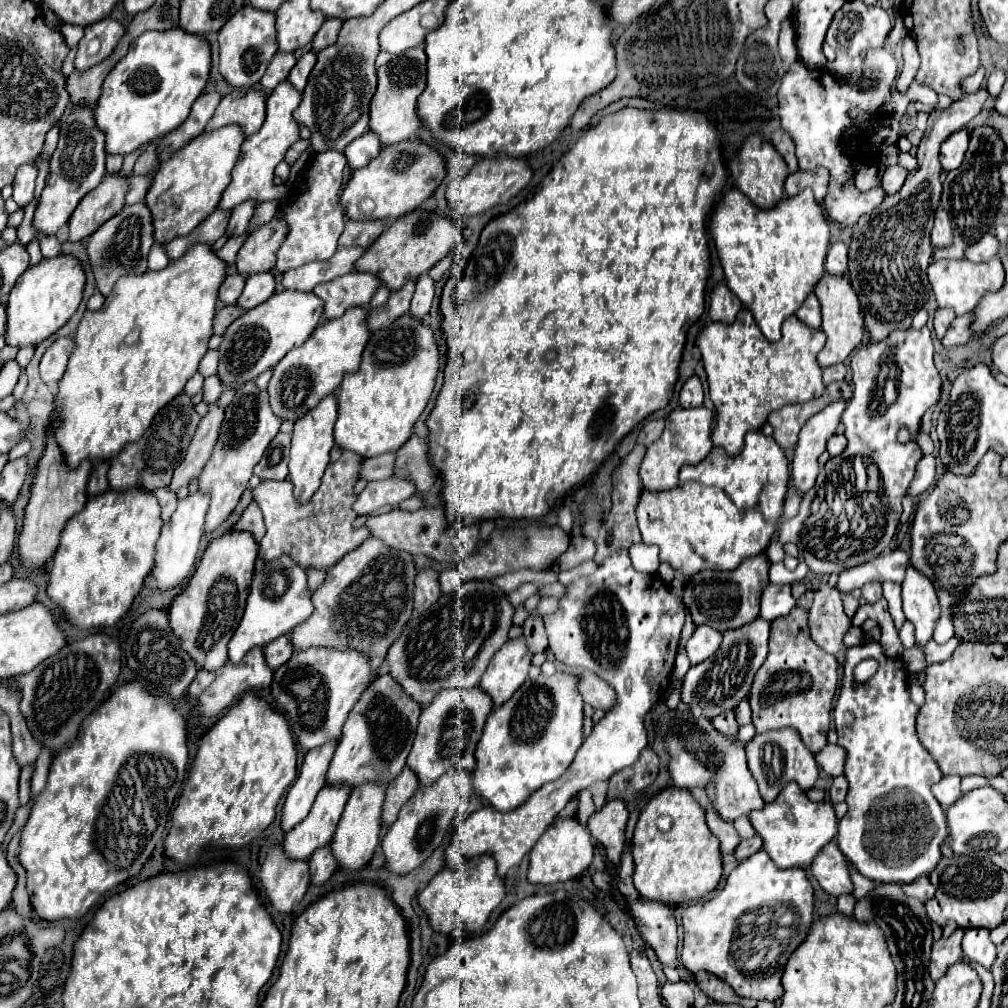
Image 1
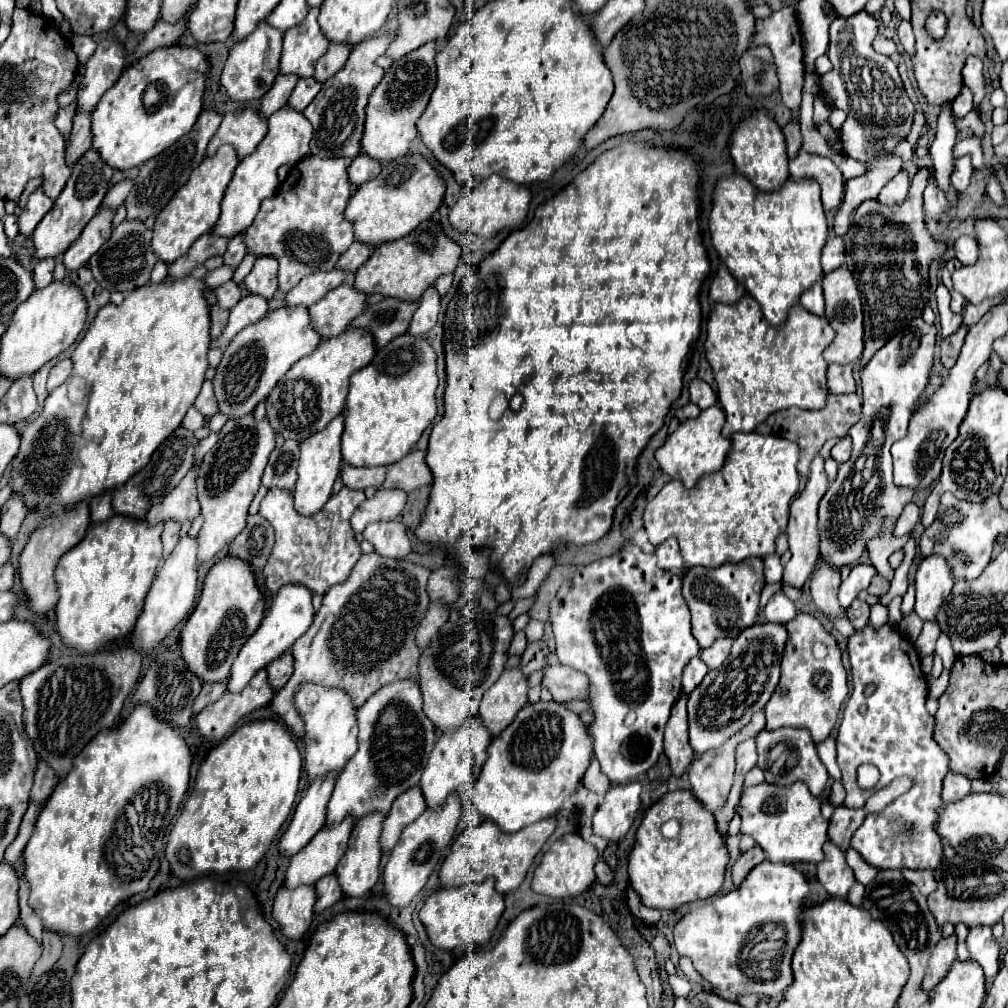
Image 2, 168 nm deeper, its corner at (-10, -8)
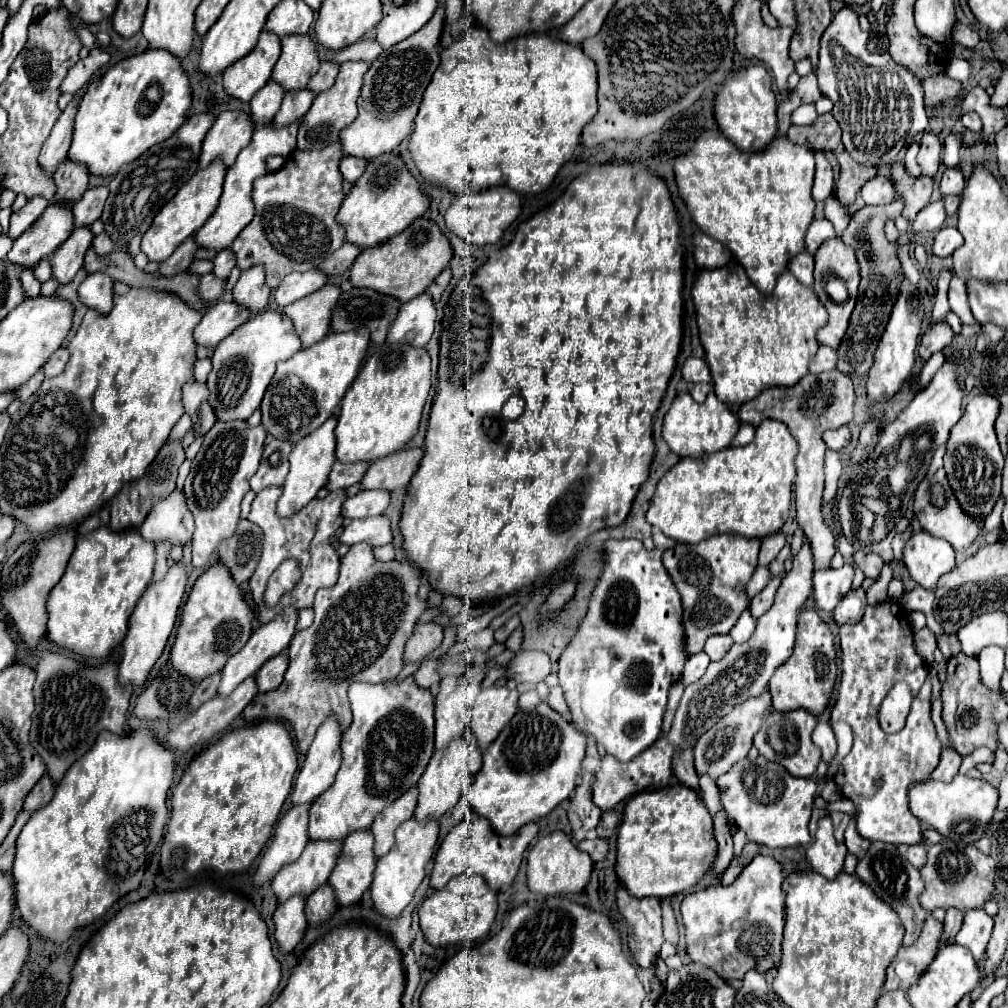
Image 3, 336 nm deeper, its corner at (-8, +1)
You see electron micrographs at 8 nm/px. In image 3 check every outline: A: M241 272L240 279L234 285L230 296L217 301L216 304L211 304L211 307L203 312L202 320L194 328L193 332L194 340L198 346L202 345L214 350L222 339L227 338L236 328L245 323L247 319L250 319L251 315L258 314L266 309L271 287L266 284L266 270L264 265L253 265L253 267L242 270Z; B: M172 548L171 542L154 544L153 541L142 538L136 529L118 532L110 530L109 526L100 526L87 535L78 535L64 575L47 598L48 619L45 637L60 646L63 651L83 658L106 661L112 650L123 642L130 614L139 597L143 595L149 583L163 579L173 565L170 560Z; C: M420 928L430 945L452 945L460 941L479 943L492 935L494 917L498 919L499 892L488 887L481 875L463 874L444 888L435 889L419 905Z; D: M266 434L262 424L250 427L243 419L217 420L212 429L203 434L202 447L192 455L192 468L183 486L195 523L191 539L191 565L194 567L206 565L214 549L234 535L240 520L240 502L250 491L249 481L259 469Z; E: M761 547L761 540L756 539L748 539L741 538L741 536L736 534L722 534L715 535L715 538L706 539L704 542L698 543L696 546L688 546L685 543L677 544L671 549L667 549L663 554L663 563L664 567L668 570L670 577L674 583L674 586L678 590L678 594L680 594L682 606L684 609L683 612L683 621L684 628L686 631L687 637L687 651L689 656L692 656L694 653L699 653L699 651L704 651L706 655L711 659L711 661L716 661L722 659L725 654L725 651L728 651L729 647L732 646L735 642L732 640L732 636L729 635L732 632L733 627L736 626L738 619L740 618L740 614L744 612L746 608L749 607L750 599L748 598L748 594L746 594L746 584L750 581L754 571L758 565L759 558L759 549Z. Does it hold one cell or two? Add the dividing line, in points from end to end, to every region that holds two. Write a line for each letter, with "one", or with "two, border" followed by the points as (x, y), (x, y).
A: two, border (231, 296), (235, 302), (245, 306), (252, 314)
B: two, border (156, 544), (154, 563), (152, 581)
C: one
D: one
E: two, border (728, 634), (712, 634), (704, 642), (703, 650)

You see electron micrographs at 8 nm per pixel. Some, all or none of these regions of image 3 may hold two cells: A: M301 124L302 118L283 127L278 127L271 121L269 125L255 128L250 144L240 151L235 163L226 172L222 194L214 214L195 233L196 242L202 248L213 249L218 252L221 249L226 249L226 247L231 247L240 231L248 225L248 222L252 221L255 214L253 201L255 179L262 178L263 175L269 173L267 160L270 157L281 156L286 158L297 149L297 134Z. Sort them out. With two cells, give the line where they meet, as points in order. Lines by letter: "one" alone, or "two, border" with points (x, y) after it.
A: one

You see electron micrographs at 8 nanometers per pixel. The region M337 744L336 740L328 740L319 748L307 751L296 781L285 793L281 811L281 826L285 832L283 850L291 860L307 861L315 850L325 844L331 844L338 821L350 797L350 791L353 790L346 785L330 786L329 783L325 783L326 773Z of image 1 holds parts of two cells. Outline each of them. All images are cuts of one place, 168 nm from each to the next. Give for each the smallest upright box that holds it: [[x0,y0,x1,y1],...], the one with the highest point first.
[[281,740,337,832],[283,783,353,861]]

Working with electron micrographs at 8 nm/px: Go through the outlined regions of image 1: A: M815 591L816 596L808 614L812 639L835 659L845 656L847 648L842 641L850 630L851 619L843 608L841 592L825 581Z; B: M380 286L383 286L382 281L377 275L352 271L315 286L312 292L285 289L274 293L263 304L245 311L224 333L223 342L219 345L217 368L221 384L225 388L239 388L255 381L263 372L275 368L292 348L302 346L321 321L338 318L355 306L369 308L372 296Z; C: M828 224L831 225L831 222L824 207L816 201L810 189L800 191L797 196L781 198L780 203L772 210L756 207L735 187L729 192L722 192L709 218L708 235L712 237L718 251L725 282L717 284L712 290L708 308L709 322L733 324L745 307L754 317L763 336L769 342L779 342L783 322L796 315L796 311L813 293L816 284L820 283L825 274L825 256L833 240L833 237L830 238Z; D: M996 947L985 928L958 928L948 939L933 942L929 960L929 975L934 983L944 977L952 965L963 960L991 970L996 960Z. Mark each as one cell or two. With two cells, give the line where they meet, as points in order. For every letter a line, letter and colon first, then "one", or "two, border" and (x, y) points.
A: one
B: two, border (312, 292), (323, 303), (323, 320)
C: two, border (725, 282), (734, 294), (743, 306)
D: two, border (965, 929), (961, 940), (961, 950), (964, 959)

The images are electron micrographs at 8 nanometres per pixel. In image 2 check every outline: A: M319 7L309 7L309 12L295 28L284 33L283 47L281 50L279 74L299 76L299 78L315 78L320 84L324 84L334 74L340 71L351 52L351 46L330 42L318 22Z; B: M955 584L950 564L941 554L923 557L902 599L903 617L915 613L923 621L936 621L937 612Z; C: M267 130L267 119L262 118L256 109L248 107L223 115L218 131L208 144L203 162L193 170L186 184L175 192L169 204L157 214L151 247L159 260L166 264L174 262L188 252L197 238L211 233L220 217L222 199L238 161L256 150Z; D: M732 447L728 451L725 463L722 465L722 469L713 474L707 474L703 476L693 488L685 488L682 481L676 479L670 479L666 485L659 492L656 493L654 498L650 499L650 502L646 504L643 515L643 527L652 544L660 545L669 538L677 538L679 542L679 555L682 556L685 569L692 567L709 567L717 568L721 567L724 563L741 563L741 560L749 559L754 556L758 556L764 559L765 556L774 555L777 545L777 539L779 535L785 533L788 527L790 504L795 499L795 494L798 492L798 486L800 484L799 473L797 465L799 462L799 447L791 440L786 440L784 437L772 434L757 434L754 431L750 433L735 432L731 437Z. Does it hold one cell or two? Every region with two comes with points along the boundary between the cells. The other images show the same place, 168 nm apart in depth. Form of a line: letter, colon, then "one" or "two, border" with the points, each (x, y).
A: two, border (331, 43), (315, 63), (313, 76)
B: two, border (913, 581), (914, 597), (915, 612)
C: two, border (205, 157), (213, 155), (223, 144), (230, 144), (238, 160)
D: one

